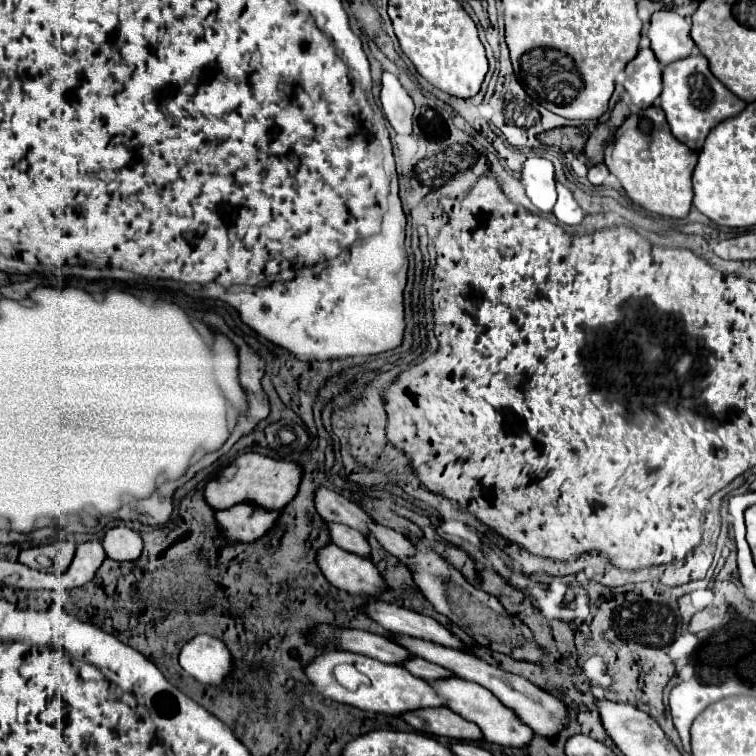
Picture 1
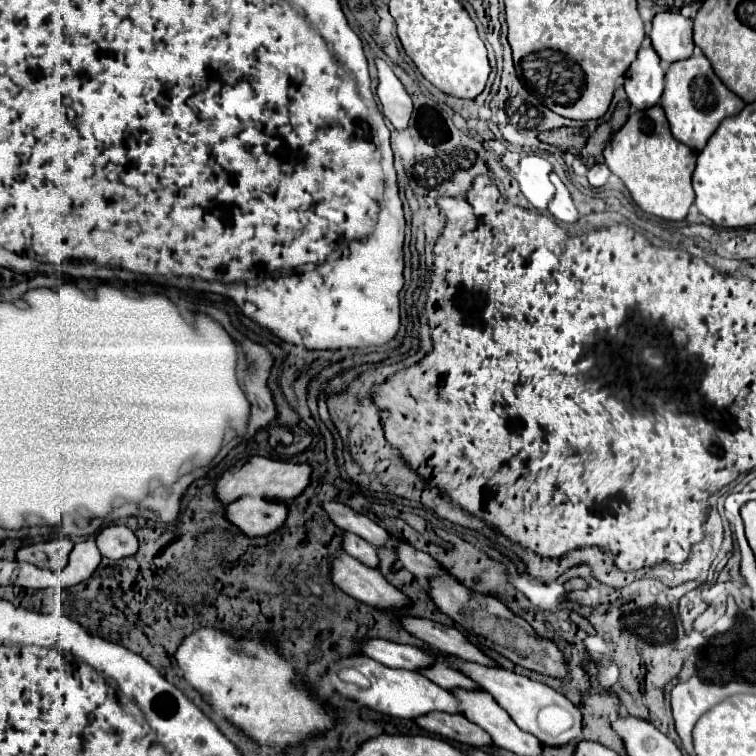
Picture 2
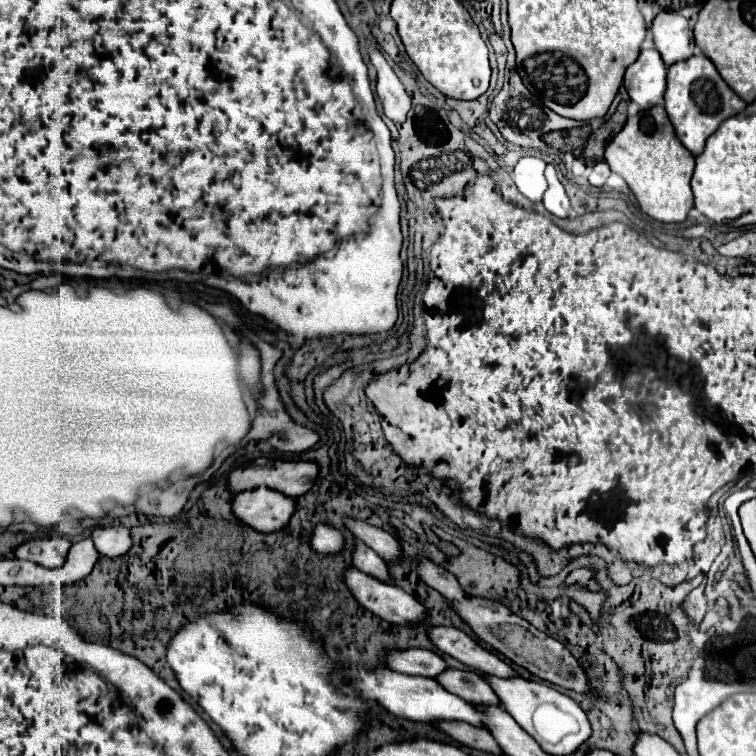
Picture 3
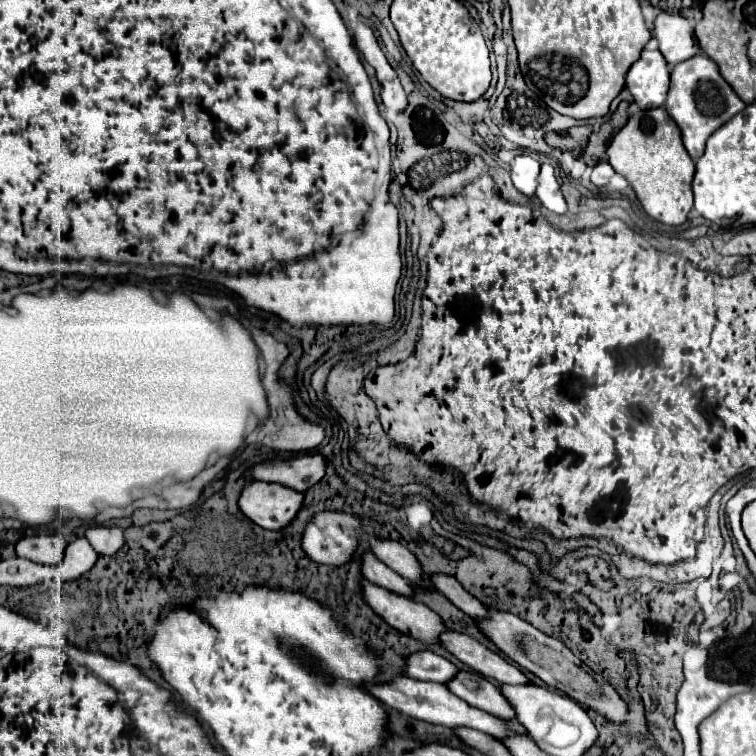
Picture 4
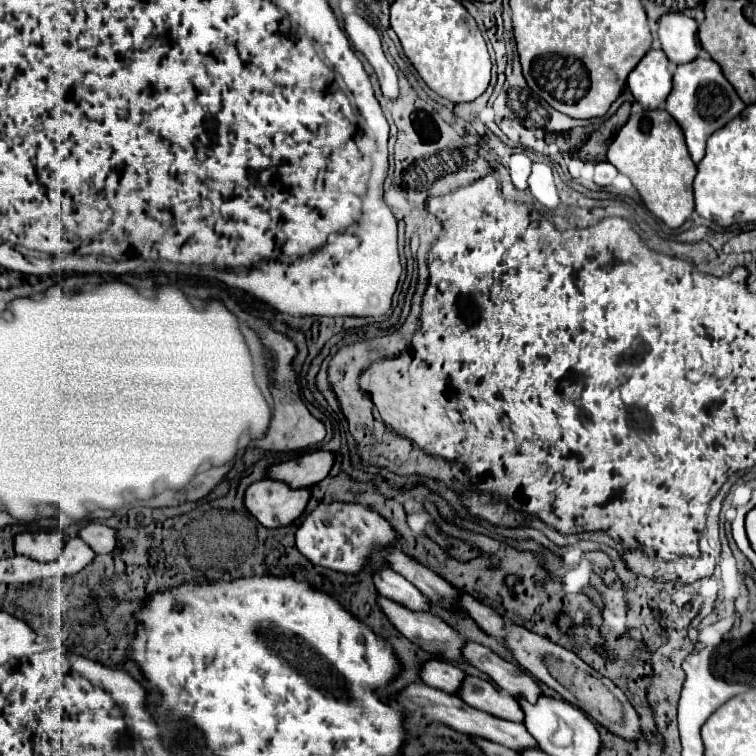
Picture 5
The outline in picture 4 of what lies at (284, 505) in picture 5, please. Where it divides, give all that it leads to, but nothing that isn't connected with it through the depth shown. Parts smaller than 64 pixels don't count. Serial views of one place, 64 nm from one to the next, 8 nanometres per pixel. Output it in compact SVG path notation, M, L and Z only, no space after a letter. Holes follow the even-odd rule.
M250 482L244 486L238 498L238 508L260 528L280 530L292 522L302 506L302 500L304 494L280 484Z

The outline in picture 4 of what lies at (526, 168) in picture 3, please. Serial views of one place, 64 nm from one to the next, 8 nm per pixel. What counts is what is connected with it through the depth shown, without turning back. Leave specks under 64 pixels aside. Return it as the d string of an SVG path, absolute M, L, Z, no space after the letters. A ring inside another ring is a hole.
M522 154L522 156L514 158L510 168L512 168L514 186L522 194L534 198L536 188L538 188L538 176L540 176L540 160L536 160L536 158L528 156L528 154Z

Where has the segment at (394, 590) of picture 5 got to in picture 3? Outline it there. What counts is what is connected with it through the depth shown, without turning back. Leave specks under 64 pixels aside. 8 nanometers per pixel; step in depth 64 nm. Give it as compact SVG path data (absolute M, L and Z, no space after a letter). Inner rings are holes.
M356 540L354 550L352 550L352 562L362 572L368 572L370 576L380 578L384 582L392 582L388 576L388 570L386 570L386 562L376 552L372 552L372 548L368 548L364 542Z

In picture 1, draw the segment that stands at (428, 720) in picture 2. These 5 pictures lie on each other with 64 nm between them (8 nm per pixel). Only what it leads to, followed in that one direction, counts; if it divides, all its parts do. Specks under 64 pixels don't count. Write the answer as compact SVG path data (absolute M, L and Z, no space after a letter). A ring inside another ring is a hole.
M418 708L406 714L400 714L404 722L408 722L414 730L432 736L446 736L452 740L466 740L478 742L482 740L482 732L476 724L464 720L460 714L452 712L450 708Z

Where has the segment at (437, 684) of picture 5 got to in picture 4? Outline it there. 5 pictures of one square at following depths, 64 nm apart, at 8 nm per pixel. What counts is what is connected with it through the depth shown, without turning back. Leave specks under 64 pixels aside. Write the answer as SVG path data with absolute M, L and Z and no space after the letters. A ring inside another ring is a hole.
M430 650L414 652L404 660L404 674L410 678L416 678L416 680L446 684L448 680L452 680L456 676L456 672L458 672L458 668L450 660L438 656Z

